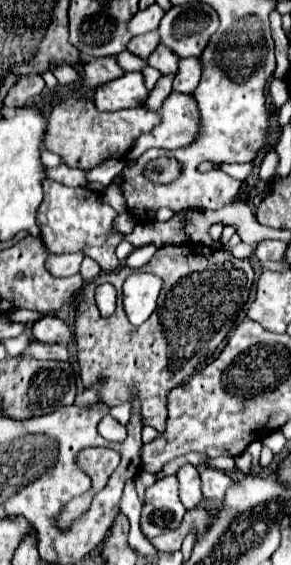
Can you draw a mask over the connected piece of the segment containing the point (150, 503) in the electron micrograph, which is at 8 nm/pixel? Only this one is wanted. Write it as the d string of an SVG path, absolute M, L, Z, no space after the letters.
M175 476L157 480L145 490L145 502L141 510L139 528L147 540L161 536L167 530L175 530L185 514L185 506L179 500L179 482Z

